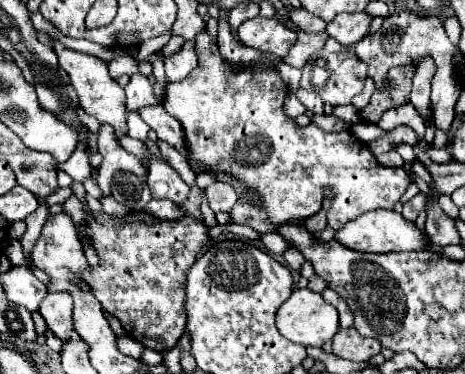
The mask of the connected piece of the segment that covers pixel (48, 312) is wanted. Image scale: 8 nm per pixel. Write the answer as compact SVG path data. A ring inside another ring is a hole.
M57 293L57 295L47 295L41 303L39 313L47 321L47 327L53 335L57 335L61 341L67 341L75 335L73 329L73 299L67 293Z

